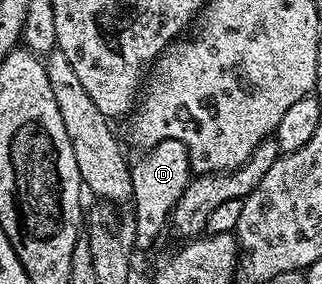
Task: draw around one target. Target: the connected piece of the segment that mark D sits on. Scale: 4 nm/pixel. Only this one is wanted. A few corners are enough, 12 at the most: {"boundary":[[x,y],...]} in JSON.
{"boundary":[[163,140],[132,160],[133,241],[151,248],[193,178]]}

